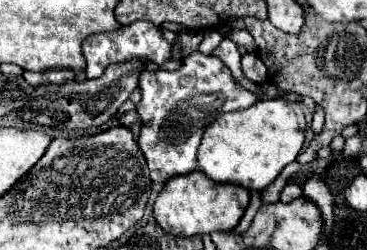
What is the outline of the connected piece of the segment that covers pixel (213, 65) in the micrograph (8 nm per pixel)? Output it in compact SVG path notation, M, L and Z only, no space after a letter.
M199 51L189 55L177 71L143 71L139 87L143 97L137 107L141 117L137 143L147 159L151 181L155 183L165 183L175 175L187 175L197 169L197 147L203 139L203 131L217 119L225 101L227 111L249 107L259 101L255 93L239 87L231 71L227 71L219 59Z

